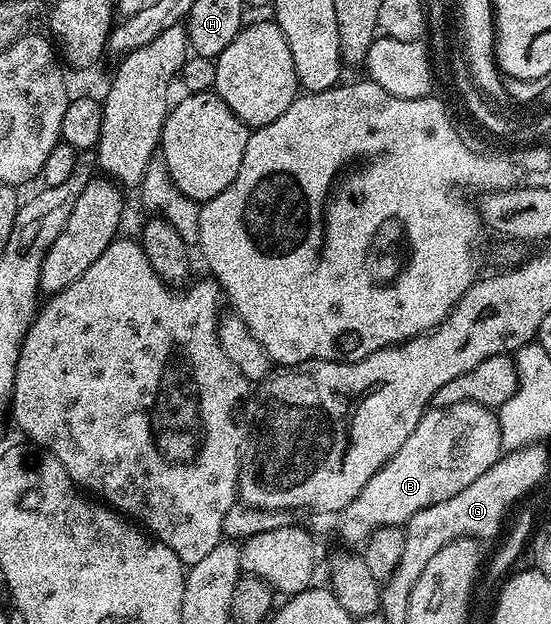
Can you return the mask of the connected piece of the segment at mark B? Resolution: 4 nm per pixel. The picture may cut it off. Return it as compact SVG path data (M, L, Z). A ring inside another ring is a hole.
M477 403L432 407L414 425L414 433L406 437L402 449L339 512L341 537L348 543L363 545L379 527L403 528L414 513L462 493L466 485L493 467L501 454L500 420L495 410Z

